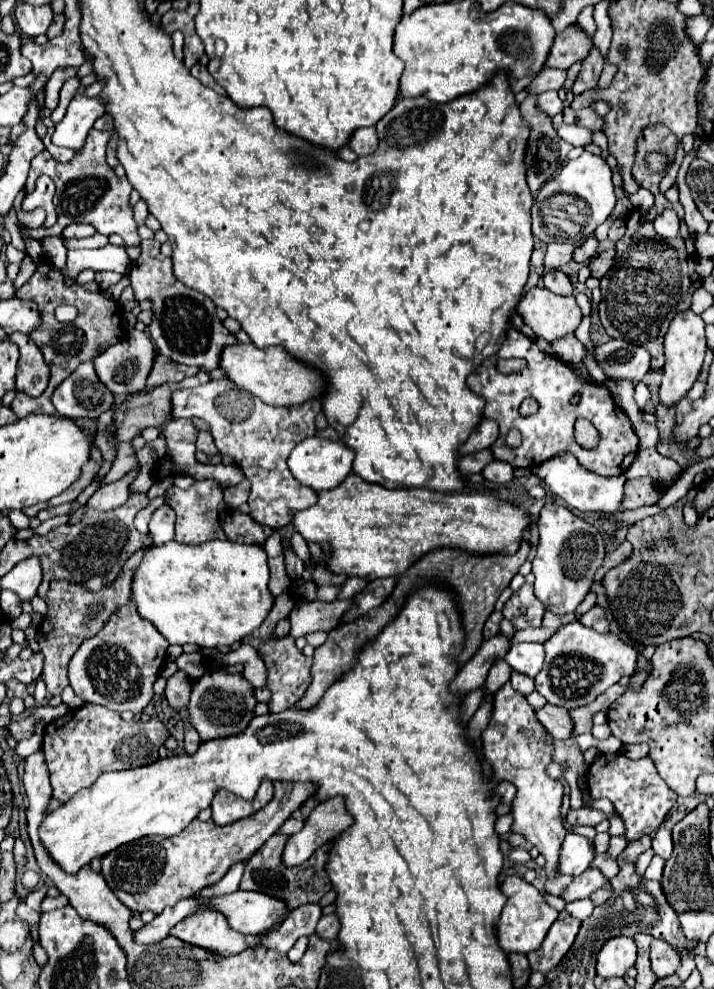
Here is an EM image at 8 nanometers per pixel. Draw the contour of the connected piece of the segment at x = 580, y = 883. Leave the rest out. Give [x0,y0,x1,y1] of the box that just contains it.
[562,869,608,903]

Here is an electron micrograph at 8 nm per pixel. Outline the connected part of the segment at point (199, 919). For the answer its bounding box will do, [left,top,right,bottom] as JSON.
[170,911,262,957]

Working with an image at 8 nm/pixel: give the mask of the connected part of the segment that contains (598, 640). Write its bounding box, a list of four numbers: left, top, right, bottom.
[534,621,638,709]

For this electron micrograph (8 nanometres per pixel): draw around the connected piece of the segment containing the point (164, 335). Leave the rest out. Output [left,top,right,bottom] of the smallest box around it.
[130,239,238,371]

